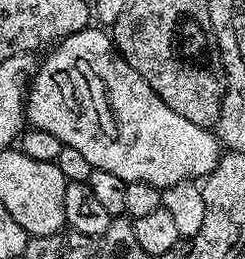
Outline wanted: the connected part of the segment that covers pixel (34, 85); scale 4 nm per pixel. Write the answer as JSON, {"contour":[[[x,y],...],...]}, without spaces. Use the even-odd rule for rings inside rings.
{"contour":[[[97,26],[84,28],[75,34],[65,37],[49,54],[50,56],[42,64],[40,61],[39,67],[32,73],[27,85],[25,119],[32,127],[39,130],[47,130],[47,134],[55,134],[55,138],[59,138],[61,145],[79,150],[79,154],[83,154],[83,158],[87,158],[87,162],[91,162],[93,169],[98,168],[99,170],[107,170],[107,174],[116,174],[118,178],[123,178],[126,184],[145,182],[164,190],[185,181],[192,181],[195,178],[192,176],[204,178],[215,170],[218,160],[223,155],[222,145],[216,135],[208,128],[195,126],[195,122],[187,122],[187,118],[183,118],[183,114],[175,114],[175,110],[171,110],[171,106],[167,106],[167,102],[163,102],[163,98],[159,98],[159,94],[155,94],[155,90],[151,90],[151,86],[147,86],[145,79],[121,57],[120,52],[114,48],[112,35],[108,31],[102,30]]]}

